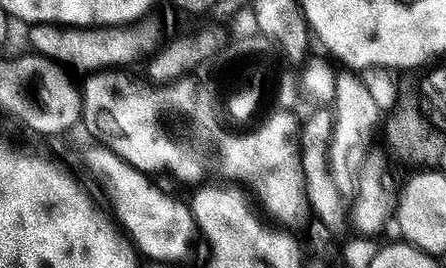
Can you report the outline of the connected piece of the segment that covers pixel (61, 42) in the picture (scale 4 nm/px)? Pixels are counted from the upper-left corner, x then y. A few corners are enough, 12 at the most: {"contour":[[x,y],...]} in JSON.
{"contour":[[32,24],[32,53],[76,73],[150,57],[158,26]]}

